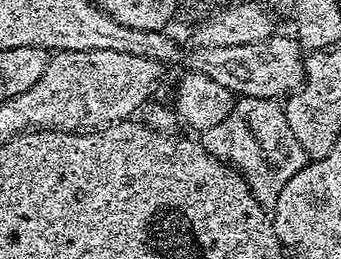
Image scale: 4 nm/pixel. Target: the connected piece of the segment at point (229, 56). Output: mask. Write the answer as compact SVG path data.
M258 42L253 47L238 44L216 51L216 55L208 55L208 59L204 59L204 75L224 85L236 97L251 96L254 91L252 83L256 83L255 90L265 99L275 100L299 92L305 80L305 60L284 47L268 46L267 42Z

